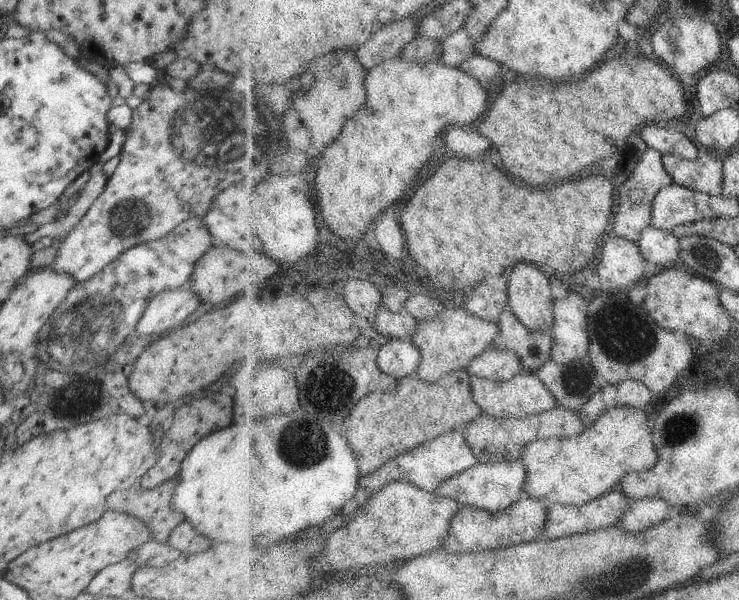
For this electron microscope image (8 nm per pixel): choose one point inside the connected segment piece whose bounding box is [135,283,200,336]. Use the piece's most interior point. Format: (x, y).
(168, 309)

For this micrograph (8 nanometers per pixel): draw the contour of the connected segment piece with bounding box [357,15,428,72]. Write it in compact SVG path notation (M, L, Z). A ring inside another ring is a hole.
M412 15L406 17L406 20L401 20L398 24L394 24L394 26L383 28L359 48L357 51L359 59L372 72L387 60L402 56L406 47L421 34L421 26L426 18L428 16L418 20Z

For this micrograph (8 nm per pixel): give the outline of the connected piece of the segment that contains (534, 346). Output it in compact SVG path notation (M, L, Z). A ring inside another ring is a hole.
M509 306L499 322L501 333L494 346L516 351L522 358L526 372L538 374L553 358L554 337L551 332L533 331L516 316Z

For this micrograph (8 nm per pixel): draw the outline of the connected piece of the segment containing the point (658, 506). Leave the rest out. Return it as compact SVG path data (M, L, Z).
M657 498L638 499L626 511L617 524L621 529L631 533L644 533L652 527L662 524L676 514L674 507L665 500Z

